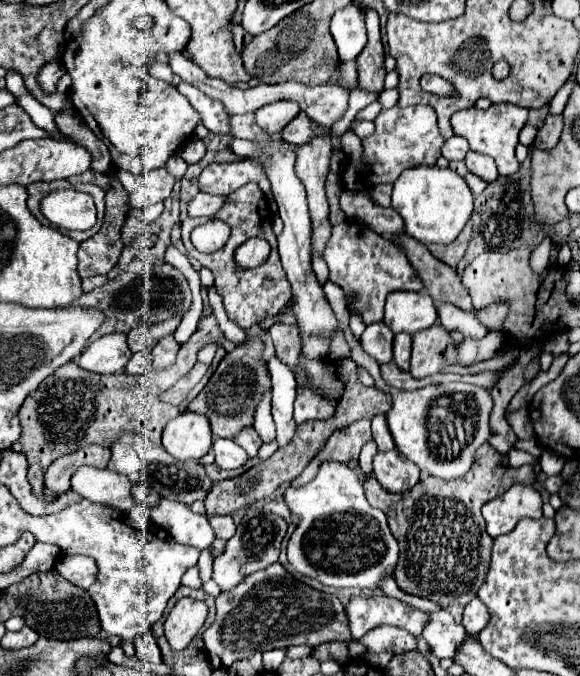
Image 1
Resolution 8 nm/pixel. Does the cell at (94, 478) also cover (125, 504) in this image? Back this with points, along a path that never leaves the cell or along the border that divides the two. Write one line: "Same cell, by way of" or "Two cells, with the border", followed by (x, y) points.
Same cell, by way of (111, 501)

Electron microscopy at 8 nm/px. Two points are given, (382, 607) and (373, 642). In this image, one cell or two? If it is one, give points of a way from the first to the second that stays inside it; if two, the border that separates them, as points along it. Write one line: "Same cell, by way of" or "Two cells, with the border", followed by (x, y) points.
Two cells, with the border (365, 635), (366, 633), (369, 633), (371, 630), (377, 628), (377, 626), (389, 625), (392, 627), (408, 630), (414, 637), (417, 637)

